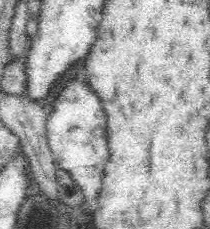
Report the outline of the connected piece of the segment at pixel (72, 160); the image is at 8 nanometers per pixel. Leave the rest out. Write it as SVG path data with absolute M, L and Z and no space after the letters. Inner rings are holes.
M69 80L55 100L48 116L46 133L48 147L59 171L65 171L84 196L84 203L98 197L104 164L108 157L105 111L97 95L79 80Z

